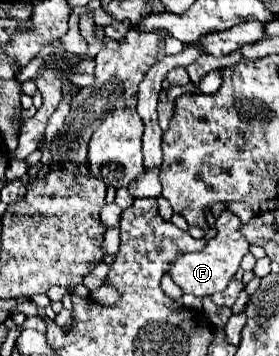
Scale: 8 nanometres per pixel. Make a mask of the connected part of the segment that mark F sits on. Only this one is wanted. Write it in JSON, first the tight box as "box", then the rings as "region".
{"box":[167,211,249,297],"region":[[[221,211],[221,215],[215,221],[215,229],[217,229],[217,235],[207,243],[203,251],[181,255],[181,259],[175,259],[173,267],[169,267],[167,273],[171,275],[175,285],[181,287],[183,293],[191,293],[195,297],[221,293],[237,273],[241,259],[249,253],[249,243],[239,231],[241,221],[237,215],[233,215],[231,211]]]}

